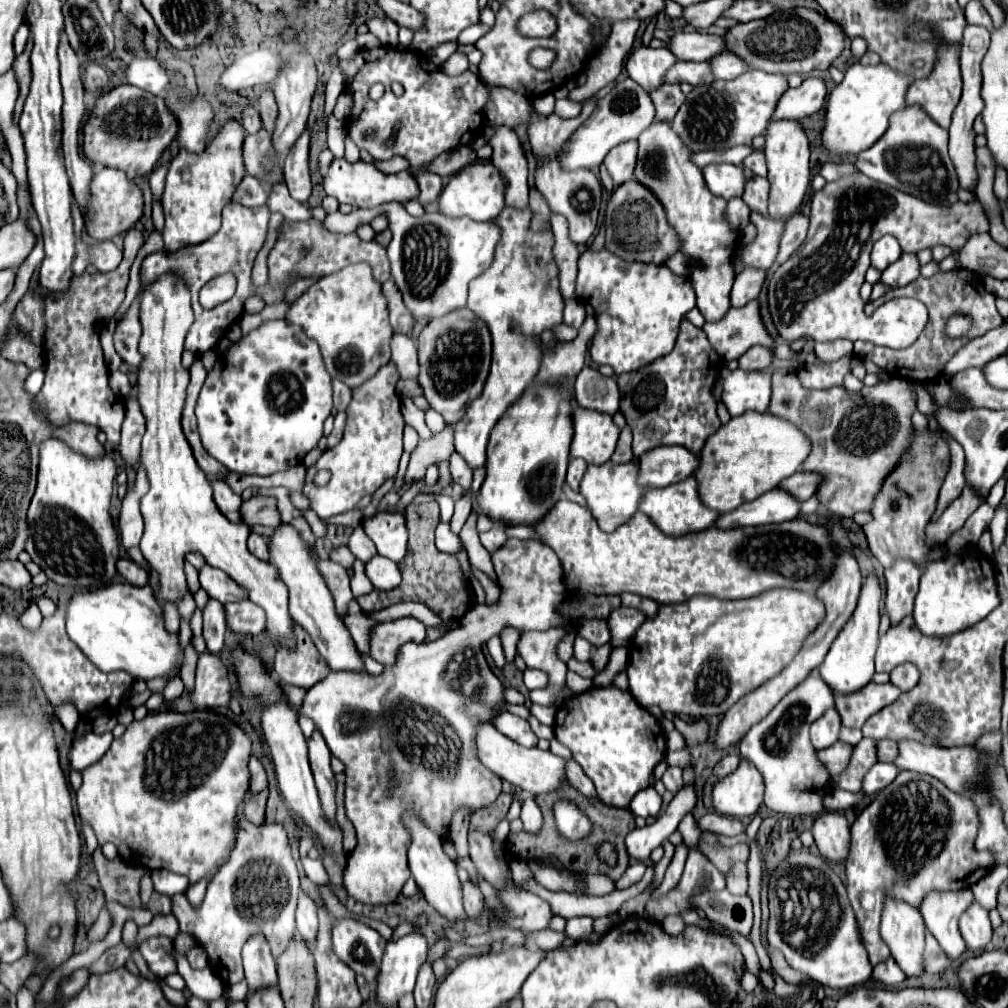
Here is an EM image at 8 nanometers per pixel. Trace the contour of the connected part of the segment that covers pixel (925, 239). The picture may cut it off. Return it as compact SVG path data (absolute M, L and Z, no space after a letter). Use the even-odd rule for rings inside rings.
M850 174L850 176L844 176L844 178L836 180L836 182L828 182L820 192L816 192L816 194L812 196L812 202L810 202L810 228L808 228L806 240L804 240L802 246L772 274L772 278L770 278L770 282L768 282L768 310L770 310L772 322L774 322L776 330L778 330L778 334L780 334L784 340L788 340L788 342L800 340L800 338L812 338L814 342L828 342L828 340L836 340L836 338L846 338L846 340L852 340L852 342L856 342L856 340L874 342L874 344L878 344L878 346L888 346L888 348L908 348L908 346L920 336L920 332L924 330L924 326L926 326L926 322L928 322L928 310L926 310L926 306L924 306L920 300L914 300L914 298L912 298L912 300L910 300L910 298L894 298L880 306L871 316L864 314L864 302L862 302L862 298L860 298L860 286L864 284L864 274L866 274L866 270L868 270L868 266L870 266L870 250L872 250L874 242L880 240L884 234L892 234L892 236L900 242L902 252L916 254L916 252L920 252L920 250L924 250L924 248L934 248L934 246L938 246L938 244L944 244L944 246L950 246L950 248L952 248L952 246L964 246L970 236L982 234L982 232L988 232L988 218L986 218L986 214L984 214L984 210L982 210L982 206L980 206L978 200L976 200L976 202L970 202L970 204L958 202L958 206L952 206L952 214L948 214L948 210L940 210L940 206L932 206L932 204L928 204L928 202L924 202L924 200L920 200L920 198L916 198L916 196L910 196L910 194L902 194L900 190L890 188L890 186L886 186L886 184L880 184L880 182L876 182L876 180L872 180L872 178L864 176L864 174Z

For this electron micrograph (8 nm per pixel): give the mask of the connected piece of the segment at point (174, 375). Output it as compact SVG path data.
M172 274L162 276L154 284L150 284L142 292L142 304L140 304L140 322L142 322L142 338L140 338L140 352L144 354L144 362L138 372L138 382L140 382L140 408L146 416L146 434L142 438L142 448L140 448L140 462L146 470L150 490L142 496L140 500L140 512L144 516L144 536L140 540L140 550L146 558L146 562L158 572L158 592L156 592L156 602L160 608L164 608L166 602L170 604L180 604L180 600L190 594L186 574L184 574L184 554L186 552L200 552L206 558L206 564L212 568L220 568L226 572L238 586L242 586L248 592L248 600L260 606L266 614L266 626L264 632L270 638L270 642L276 648L286 648L294 650L296 648L296 636L294 636L294 620L288 612L288 588L282 582L276 582L276 570L272 570L270 562L262 562L256 556L252 556L246 548L246 538L250 534L250 528L244 524L232 524L220 510L216 508L212 500L212 488L208 484L206 474L196 466L196 460L192 456L192 448L188 440L184 438L180 418L182 418L182 408L186 400L186 386L188 386L188 370L182 368L182 350L184 350L184 338L192 326L192 306L190 306L190 292L186 284Z

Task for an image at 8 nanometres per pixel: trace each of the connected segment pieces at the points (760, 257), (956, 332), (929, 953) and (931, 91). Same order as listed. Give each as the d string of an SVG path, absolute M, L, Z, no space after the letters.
M752 212L750 222L756 226L756 238L748 244L742 246L740 254L740 264L744 268L762 268L768 270L774 264L776 250L778 250L778 240L780 240L780 230L784 222L774 222L762 218L762 214Z
M956 312L946 322L946 336L948 338L962 338L970 332L970 328L972 328L972 318L968 318L962 312Z
M926 934L926 962L924 966L928 966L928 974L936 974L936 972L944 972L946 968L950 968L952 964L948 962L948 958L944 956L944 952L940 950L938 942L932 938L932 934Z
M948 50L944 54L944 62L936 66L932 78L914 80L908 88L908 106L920 106L938 126L950 126L950 116L958 106L962 92L960 66L958 66L958 50Z

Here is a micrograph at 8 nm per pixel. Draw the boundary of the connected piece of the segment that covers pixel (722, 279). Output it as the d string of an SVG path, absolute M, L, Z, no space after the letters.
M654 120L640 136L638 136L638 160L634 168L634 180L646 186L656 200L666 210L668 224L676 230L680 238L680 252L690 256L698 266L690 272L690 282L696 292L696 306L706 318L720 320L728 306L728 294L734 282L732 254L738 246L738 232L732 230L732 224L726 220L724 198L714 196L702 178L700 168L692 162L692 152L684 146L682 138L672 130L668 120Z

